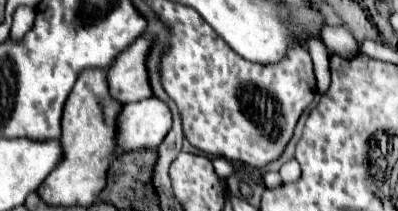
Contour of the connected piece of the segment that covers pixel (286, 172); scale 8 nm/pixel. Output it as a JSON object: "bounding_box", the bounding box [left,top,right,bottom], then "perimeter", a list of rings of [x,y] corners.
{"bounding_box":[279,160,301,184],"perimeter":[[[291,160],[291,162],[283,164],[281,170],[279,170],[279,174],[281,174],[281,178],[283,178],[283,184],[287,184],[287,182],[297,182],[299,176],[301,176],[301,170],[299,170],[297,160]]]}

